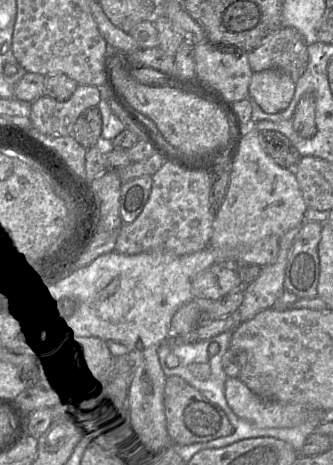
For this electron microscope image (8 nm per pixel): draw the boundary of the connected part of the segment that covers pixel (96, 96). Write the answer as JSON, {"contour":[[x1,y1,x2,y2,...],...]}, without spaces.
{"contour":[[78,85,66,101,60,102,42,95,30,103,32,126,42,134,70,136,79,115,89,108,97,107,103,94,108,96,108,92,102,88]]}

